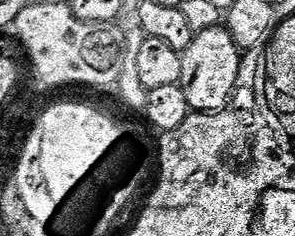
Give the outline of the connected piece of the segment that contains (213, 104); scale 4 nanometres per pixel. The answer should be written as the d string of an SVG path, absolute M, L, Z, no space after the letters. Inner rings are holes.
M225 27L196 33L193 43L189 43L189 47L183 52L181 67L181 86L191 111L217 113L232 104L231 92L239 81L239 57L241 51L233 35Z

